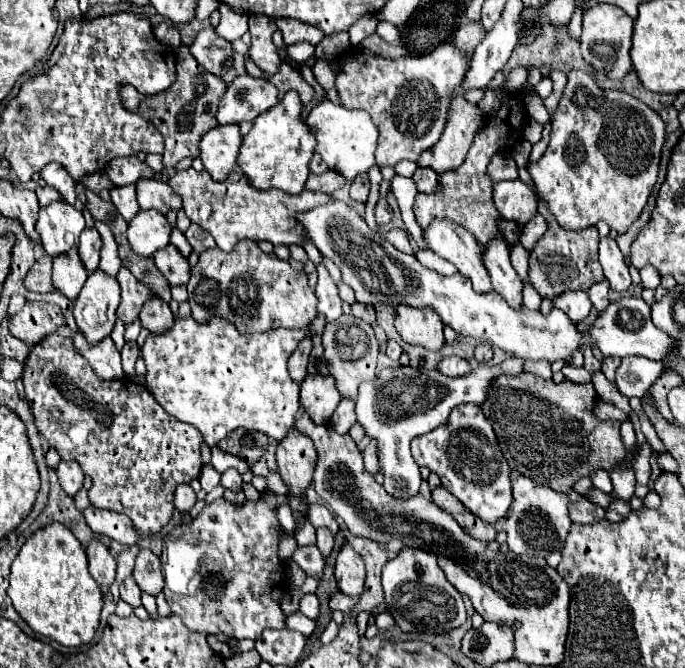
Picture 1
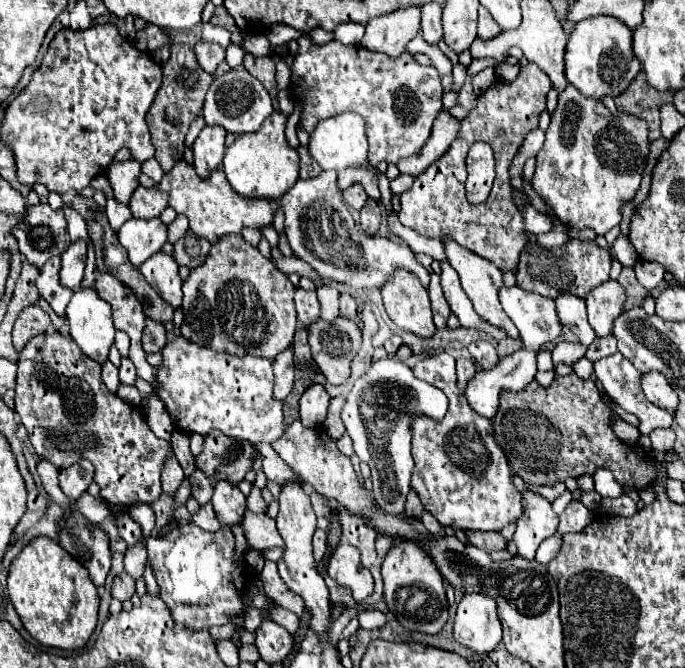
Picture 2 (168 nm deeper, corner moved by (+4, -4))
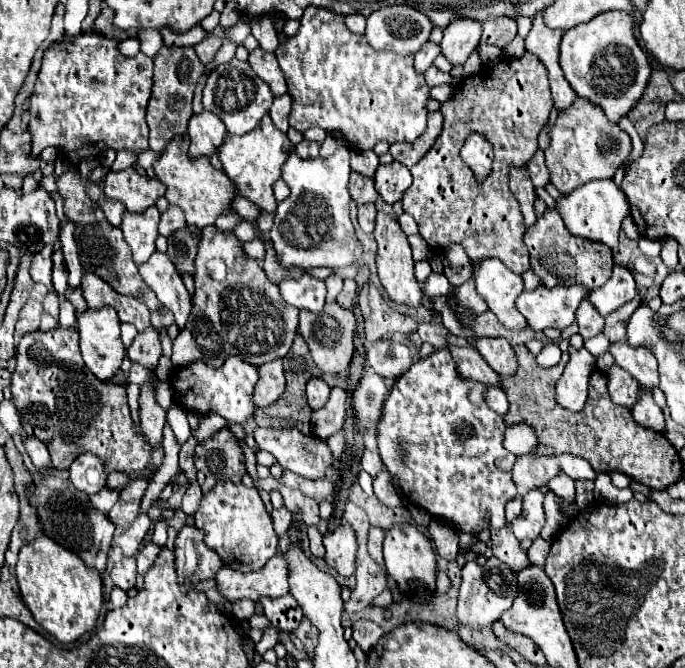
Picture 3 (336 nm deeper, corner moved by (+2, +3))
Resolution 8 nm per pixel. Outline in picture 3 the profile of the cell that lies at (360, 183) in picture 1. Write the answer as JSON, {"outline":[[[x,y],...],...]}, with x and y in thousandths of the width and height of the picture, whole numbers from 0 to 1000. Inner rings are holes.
{"outline":[[[511,257],[511,272],[508,272],[508,284],[514,299],[528,308],[534,302],[549,302],[552,287],[546,281],[546,266],[537,263],[526,263],[523,257]]]}

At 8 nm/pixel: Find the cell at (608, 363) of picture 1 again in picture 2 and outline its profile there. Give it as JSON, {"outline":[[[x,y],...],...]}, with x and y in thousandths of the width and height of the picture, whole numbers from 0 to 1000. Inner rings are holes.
{"outline":[[[882,504],[882,507],[867,507],[867,513],[858,519],[855,534],[870,543],[873,537],[882,537],[885,531],[896,531],[899,528],[899,510],[896,504]]]}

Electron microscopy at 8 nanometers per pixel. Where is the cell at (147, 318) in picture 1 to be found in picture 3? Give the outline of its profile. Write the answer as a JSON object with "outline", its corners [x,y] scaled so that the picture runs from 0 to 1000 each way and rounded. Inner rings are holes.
{"outline":[[[222,488],[210,497],[204,497],[196,512],[190,515],[190,521],[184,524],[187,530],[187,539],[190,542],[199,542],[210,551],[219,551],[225,554],[231,548],[231,539],[236,533],[236,518],[234,518],[234,503],[231,503],[231,494],[225,494]]]}

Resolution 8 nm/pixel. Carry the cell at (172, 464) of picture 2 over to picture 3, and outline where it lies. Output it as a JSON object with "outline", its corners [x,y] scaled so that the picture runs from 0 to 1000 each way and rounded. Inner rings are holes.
{"outline":[[[207,578],[204,590],[204,632],[213,650],[213,659],[228,668],[236,662],[236,638],[242,632],[242,614],[228,605],[225,587],[219,578]]]}

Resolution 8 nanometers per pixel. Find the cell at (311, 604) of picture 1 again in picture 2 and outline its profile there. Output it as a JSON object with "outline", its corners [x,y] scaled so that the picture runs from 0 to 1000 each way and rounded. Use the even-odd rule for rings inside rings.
{"outline":[[[388,840],[385,852],[380,858],[384,871],[387,891],[391,891],[400,903],[406,903],[409,909],[429,915],[435,924],[441,924],[441,918],[447,915],[441,897],[435,897],[435,891],[429,891],[416,873],[412,873],[409,861],[406,861],[406,849],[400,840]]]}

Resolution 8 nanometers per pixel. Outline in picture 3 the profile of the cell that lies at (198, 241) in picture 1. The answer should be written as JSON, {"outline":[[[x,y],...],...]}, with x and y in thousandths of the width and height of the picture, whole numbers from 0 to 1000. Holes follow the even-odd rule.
{"outline":[[[272,338],[263,347],[245,353],[245,383],[257,398],[260,410],[283,413],[283,386],[292,362],[292,344],[283,338]]]}

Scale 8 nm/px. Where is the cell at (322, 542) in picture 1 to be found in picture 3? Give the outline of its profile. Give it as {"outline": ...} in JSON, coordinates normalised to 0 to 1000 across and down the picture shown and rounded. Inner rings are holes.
{"outline":[[[453,787],[453,790],[450,790],[450,808],[453,808],[455,832],[470,835],[470,832],[473,832],[473,814],[470,814],[470,799],[464,796],[461,787]]]}

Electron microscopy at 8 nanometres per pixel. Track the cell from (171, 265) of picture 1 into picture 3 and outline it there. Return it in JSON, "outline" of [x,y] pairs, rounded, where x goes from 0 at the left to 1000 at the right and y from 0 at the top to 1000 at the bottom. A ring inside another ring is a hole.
{"outline":[[[225,377],[213,395],[201,398],[201,404],[228,446],[254,470],[260,491],[269,491],[280,464],[280,452],[248,386],[236,377]]]}

